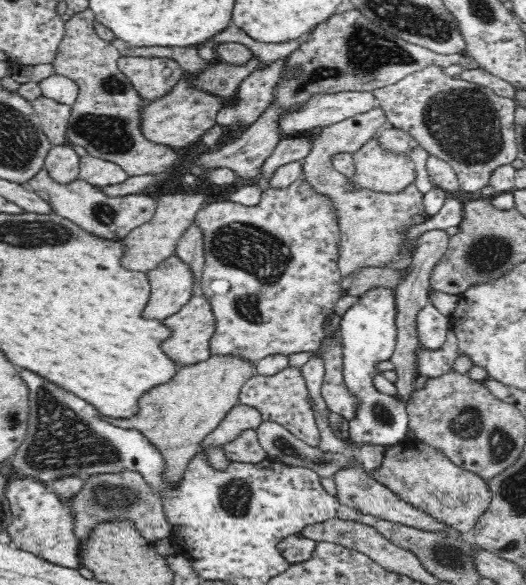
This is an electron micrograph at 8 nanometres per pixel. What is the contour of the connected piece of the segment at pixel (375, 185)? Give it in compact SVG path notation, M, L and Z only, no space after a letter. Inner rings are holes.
M378 136L367 139L352 154L355 163L352 177L363 189L395 192L403 190L416 179L410 156L384 148Z

